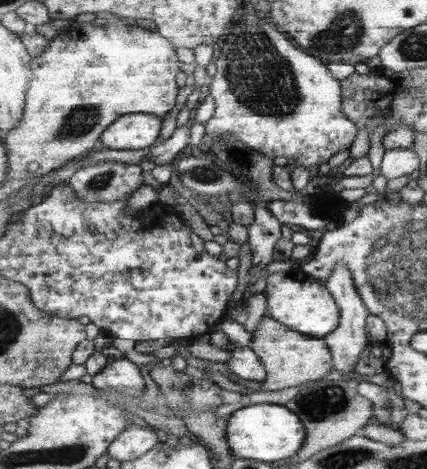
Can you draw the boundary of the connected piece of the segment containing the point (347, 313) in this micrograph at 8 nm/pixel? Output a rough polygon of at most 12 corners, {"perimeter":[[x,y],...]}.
{"perimeter":[[337,265],[325,283],[340,306],[337,330],[324,339],[333,369],[354,372],[373,344],[372,314],[355,286],[353,271]]}

